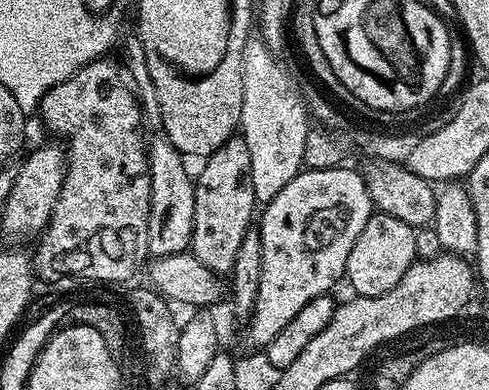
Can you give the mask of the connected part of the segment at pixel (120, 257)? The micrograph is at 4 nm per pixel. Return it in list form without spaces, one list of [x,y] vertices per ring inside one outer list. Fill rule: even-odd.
[[[101,57],[88,63],[42,97],[39,115],[54,134],[68,138],[68,147],[62,189],[48,226],[39,236],[36,255],[34,251],[35,274],[44,279],[73,275],[76,279],[97,279],[100,283],[131,284],[150,259],[147,227],[151,213],[151,177],[146,135],[140,132],[140,104],[135,90],[122,74],[121,64],[117,60],[115,63],[112,57]]]

